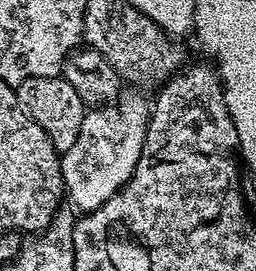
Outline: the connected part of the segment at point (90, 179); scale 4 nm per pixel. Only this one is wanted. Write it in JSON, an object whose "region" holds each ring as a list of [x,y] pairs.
{"region":[[[124,96],[121,97],[123,100],[119,108],[114,108],[115,106],[91,107],[80,122],[80,132],[76,134],[76,142],[72,142],[72,146],[68,146],[68,150],[61,153],[62,187],[68,200],[70,196],[71,202],[69,203],[75,209],[82,208],[78,210],[83,213],[91,212],[106,202],[108,198],[121,192],[134,173],[136,162],[142,153],[146,137],[146,122],[150,119],[150,108],[147,101],[145,104],[138,96]]]}

